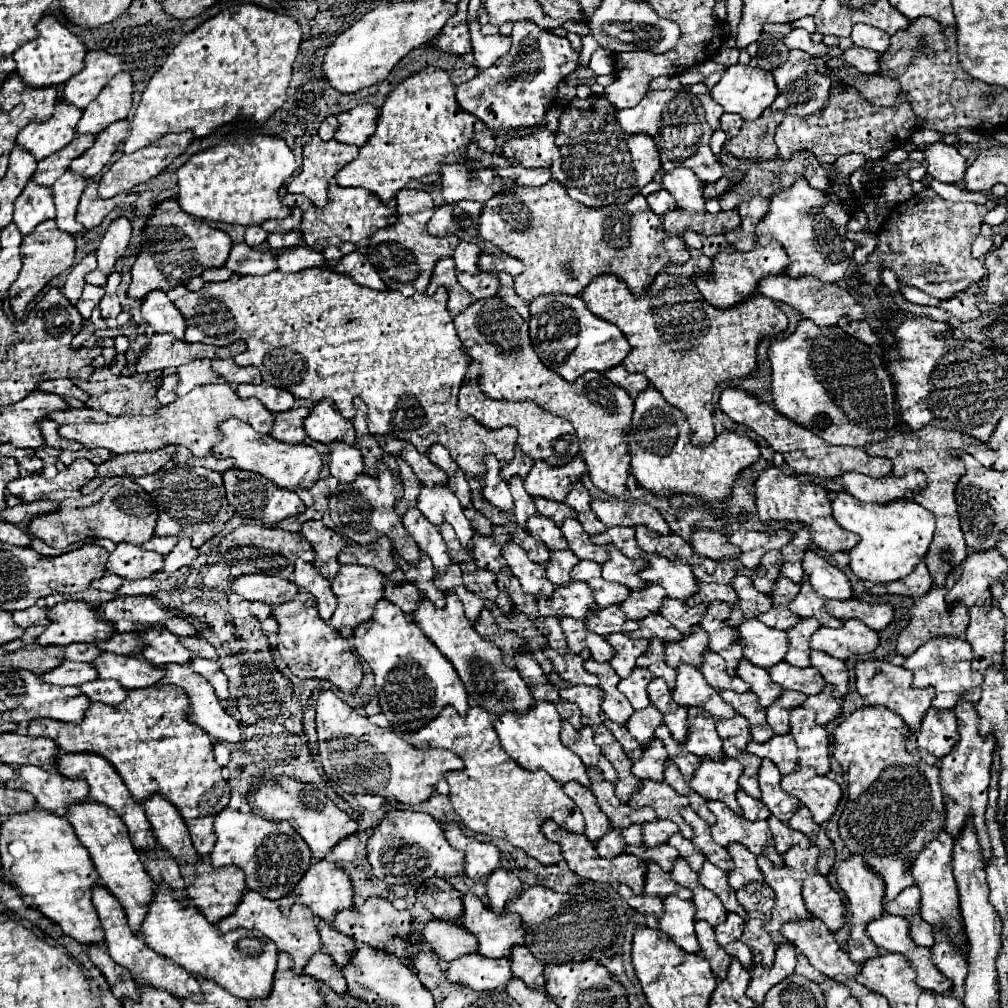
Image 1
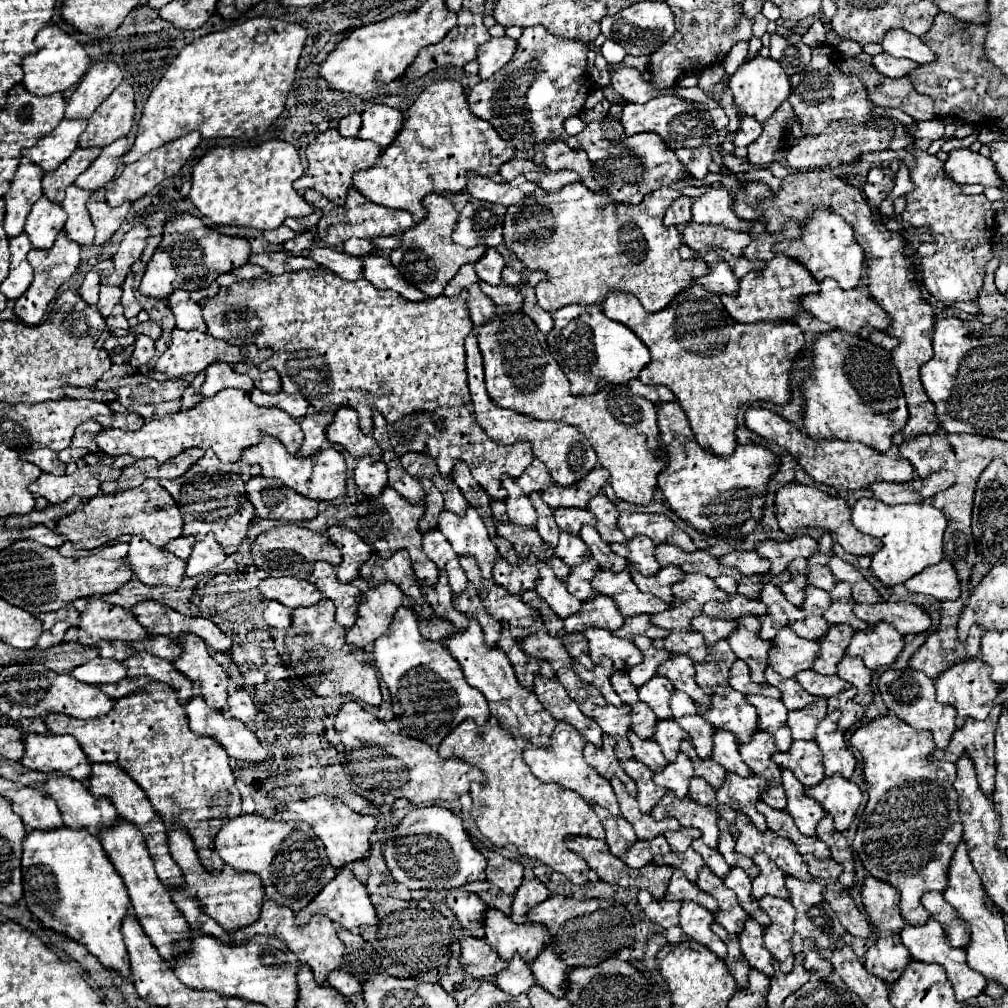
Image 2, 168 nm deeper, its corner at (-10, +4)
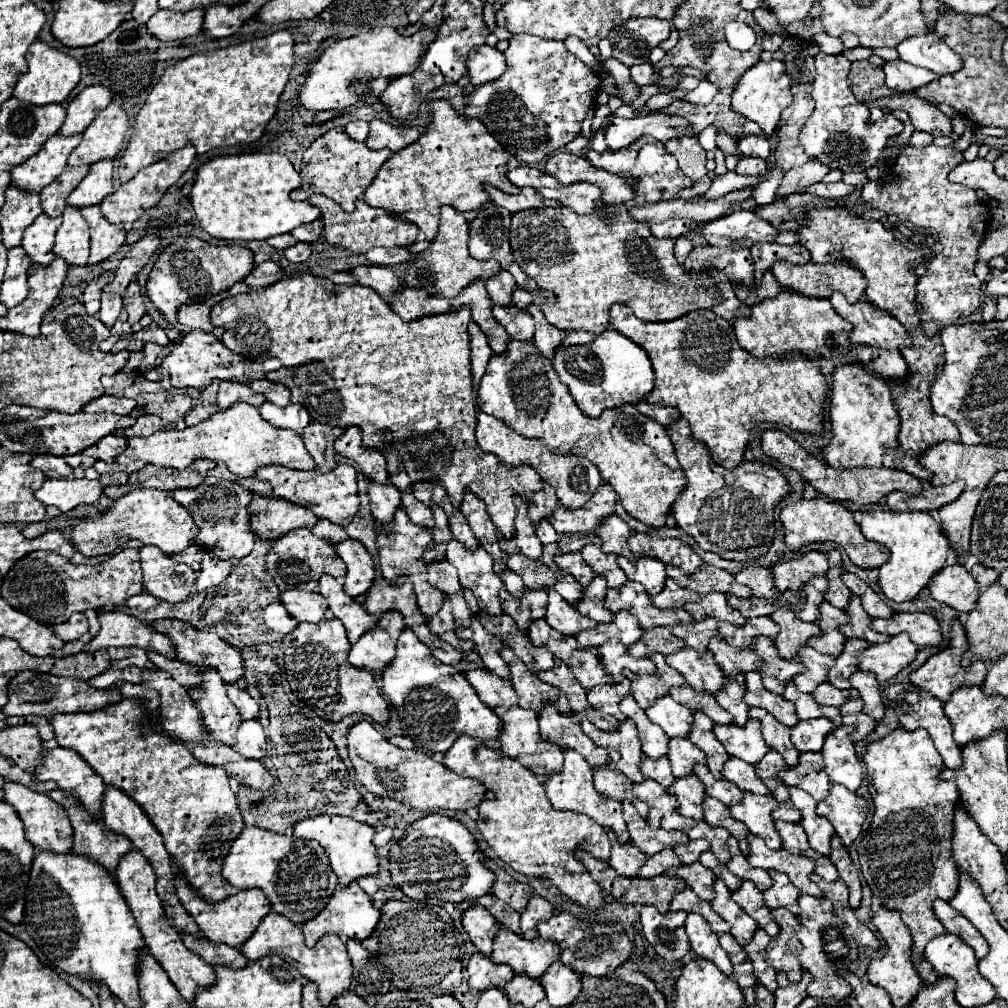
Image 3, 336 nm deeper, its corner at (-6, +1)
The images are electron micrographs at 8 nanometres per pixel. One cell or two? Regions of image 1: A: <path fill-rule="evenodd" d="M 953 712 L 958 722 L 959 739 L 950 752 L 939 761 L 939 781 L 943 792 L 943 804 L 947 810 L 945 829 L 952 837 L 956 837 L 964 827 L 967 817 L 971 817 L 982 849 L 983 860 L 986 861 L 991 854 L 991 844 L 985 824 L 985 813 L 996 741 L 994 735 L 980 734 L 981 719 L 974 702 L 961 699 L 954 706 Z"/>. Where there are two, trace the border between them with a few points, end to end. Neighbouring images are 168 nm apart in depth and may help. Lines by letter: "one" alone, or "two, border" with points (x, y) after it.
A: one

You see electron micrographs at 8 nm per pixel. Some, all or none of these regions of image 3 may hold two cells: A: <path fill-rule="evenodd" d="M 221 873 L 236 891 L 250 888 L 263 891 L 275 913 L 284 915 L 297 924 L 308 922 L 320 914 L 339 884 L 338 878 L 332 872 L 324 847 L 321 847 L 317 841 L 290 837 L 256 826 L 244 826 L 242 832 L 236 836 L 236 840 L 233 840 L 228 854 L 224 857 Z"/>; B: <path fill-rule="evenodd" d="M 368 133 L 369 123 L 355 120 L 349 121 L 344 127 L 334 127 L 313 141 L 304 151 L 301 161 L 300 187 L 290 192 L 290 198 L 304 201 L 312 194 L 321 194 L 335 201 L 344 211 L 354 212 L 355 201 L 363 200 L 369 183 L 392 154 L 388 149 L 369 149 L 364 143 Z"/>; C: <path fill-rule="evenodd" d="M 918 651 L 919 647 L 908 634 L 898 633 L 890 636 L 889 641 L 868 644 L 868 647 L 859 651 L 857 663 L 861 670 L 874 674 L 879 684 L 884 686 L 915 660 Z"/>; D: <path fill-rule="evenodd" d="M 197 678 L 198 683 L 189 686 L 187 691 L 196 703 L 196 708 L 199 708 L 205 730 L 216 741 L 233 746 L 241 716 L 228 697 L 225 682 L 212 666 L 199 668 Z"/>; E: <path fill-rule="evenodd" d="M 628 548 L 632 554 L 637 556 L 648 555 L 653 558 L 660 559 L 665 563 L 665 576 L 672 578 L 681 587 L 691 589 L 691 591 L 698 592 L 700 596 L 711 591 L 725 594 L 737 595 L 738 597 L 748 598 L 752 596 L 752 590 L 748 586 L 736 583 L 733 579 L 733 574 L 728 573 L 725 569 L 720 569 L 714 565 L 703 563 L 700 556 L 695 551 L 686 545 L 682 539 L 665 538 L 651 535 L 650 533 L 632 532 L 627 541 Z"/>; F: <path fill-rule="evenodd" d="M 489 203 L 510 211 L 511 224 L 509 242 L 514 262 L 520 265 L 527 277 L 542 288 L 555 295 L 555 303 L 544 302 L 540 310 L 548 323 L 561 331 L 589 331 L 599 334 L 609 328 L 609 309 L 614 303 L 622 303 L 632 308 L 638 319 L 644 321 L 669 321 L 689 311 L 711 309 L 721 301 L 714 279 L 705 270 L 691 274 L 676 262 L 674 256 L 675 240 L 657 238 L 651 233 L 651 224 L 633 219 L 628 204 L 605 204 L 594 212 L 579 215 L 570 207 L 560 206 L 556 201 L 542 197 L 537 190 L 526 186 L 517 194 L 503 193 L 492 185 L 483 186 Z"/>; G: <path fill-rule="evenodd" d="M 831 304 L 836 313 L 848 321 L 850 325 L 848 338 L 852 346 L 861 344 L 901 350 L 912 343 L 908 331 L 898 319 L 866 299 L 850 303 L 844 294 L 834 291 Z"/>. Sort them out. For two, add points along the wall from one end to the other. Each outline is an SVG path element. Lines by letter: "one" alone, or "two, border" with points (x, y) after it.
A: one
B: two, border (344, 127), (343, 130), (350, 137), (363, 142)
C: one
D: one
E: two, border (702, 562), (697, 569), (689, 574), (678, 566), (665, 564)
F: two, border (557, 207), (547, 205), (530, 207), (511, 214)
G: one

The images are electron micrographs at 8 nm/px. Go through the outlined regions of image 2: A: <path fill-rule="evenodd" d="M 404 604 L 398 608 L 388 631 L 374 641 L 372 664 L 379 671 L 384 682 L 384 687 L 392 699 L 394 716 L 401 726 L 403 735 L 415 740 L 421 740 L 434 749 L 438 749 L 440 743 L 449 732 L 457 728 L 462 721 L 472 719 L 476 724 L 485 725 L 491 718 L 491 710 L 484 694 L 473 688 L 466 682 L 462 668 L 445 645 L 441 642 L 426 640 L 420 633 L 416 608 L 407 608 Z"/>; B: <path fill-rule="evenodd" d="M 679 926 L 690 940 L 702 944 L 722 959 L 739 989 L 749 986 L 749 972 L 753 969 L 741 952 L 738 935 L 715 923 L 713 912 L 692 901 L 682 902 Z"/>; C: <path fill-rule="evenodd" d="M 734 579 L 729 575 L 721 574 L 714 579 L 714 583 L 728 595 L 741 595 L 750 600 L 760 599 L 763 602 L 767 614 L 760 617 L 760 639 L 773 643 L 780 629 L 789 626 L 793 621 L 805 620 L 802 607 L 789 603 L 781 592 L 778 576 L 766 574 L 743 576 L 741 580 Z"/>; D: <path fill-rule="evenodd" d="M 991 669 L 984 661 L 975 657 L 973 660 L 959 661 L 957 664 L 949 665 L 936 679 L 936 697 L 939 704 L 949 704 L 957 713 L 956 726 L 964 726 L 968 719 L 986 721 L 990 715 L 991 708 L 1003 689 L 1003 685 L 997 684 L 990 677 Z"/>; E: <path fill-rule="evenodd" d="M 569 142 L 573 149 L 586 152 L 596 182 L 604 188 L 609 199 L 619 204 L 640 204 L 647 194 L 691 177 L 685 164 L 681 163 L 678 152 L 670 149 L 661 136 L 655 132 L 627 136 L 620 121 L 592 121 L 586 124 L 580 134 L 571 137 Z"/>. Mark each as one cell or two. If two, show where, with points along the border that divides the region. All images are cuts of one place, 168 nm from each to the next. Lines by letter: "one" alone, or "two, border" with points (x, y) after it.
A: one
B: two, border (714, 923), (710, 926), (711, 929), (726, 946), (724, 960)
C: two, border (778, 587), (773, 583), (766, 582), (762, 586), (760, 598)
D: one
E: one

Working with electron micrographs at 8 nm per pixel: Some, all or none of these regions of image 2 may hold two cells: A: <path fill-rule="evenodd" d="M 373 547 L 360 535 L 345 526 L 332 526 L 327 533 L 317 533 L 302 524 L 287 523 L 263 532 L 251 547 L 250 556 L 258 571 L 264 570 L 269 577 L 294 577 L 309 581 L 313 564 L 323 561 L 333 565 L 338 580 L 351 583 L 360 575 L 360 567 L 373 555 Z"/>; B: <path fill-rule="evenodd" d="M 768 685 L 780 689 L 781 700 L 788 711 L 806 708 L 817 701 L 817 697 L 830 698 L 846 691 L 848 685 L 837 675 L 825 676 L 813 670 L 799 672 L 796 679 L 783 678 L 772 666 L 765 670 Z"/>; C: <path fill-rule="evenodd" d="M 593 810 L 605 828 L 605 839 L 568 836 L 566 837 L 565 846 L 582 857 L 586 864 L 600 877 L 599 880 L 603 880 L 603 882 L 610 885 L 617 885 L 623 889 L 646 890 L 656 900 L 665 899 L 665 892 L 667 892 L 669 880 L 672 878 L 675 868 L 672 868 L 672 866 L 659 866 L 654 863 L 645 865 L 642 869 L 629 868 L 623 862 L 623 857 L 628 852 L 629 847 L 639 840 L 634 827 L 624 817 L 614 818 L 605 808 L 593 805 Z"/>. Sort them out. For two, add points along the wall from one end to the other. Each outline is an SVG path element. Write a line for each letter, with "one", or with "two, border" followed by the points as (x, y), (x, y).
A: two, border (326, 533), (340, 550), (340, 562), (335, 567)
B: two, border (794, 679), (805, 689), (816, 697)
C: two, border (605, 839), (608, 850), (613, 855), (622, 859)

